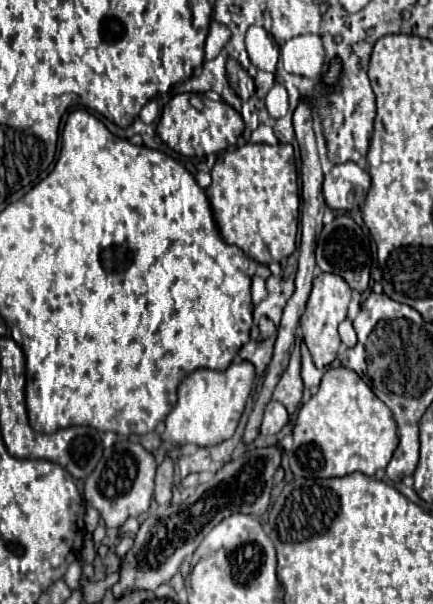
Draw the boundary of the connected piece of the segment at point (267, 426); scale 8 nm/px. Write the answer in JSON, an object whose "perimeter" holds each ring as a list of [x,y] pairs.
{"perimeter":[[[271,400],[267,406],[265,406],[265,412],[263,412],[263,422],[261,422],[261,436],[271,436],[271,434],[277,434],[285,424],[287,424],[289,416],[287,416],[287,410],[281,402],[275,402]]]}

